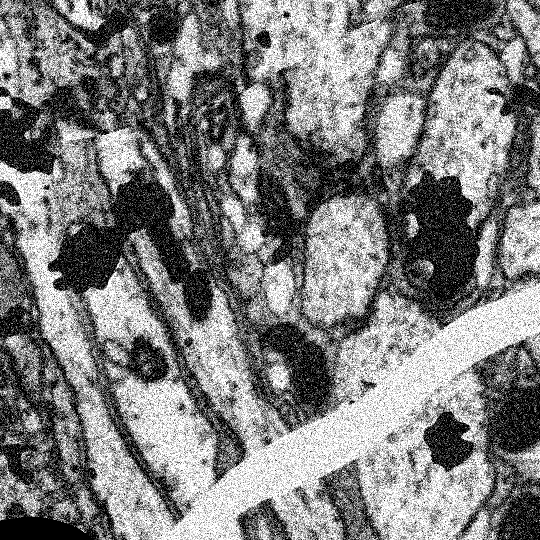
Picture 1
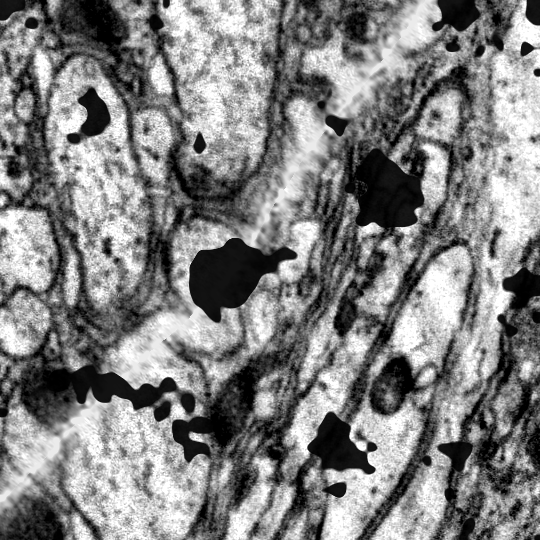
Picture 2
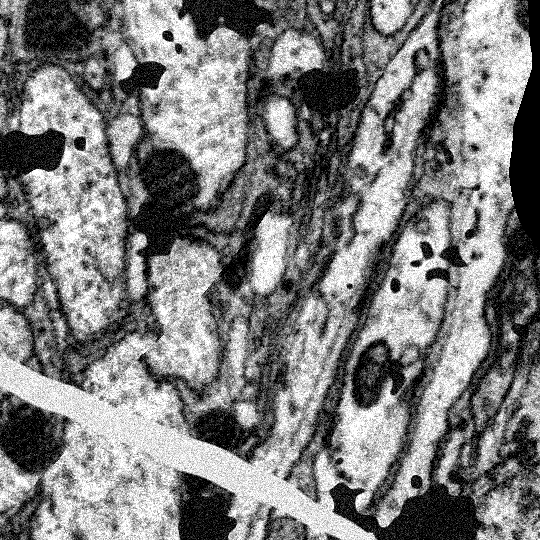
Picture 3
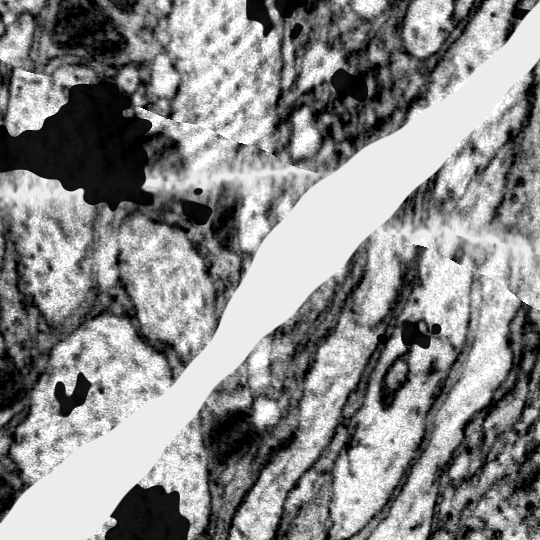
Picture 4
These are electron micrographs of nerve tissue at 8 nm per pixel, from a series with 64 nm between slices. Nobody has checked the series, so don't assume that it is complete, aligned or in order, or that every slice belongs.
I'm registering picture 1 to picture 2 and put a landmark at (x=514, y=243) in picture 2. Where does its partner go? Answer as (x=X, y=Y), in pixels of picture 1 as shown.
(x=23, y=213)

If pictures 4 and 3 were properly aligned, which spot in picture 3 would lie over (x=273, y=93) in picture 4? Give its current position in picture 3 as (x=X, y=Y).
(x=244, y=84)

